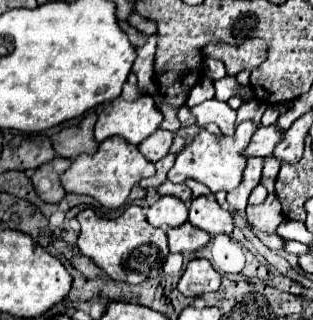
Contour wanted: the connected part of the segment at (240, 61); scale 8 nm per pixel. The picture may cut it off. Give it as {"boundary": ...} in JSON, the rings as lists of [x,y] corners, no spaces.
{"boundary":[[[246,38],[242,43],[210,42],[202,48],[204,58],[216,58],[226,64],[228,74],[238,74],[240,70],[258,68],[266,60],[268,45],[260,38]]]}

